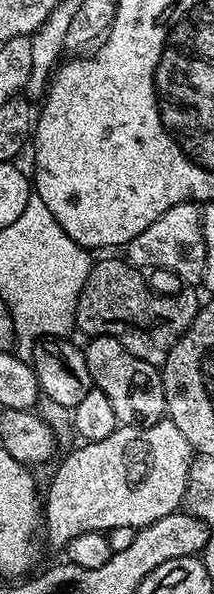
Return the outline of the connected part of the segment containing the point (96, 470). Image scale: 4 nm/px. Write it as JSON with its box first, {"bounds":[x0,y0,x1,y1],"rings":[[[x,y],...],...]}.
{"bounds":[42,420,194,550],"rings":[[[172,420],[145,429],[118,427],[106,439],[81,446],[57,467],[46,493],[42,517],[54,548],[63,550],[83,533],[144,529],[184,505],[194,450]]]}

